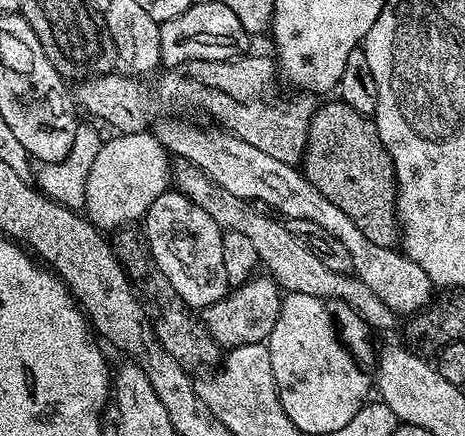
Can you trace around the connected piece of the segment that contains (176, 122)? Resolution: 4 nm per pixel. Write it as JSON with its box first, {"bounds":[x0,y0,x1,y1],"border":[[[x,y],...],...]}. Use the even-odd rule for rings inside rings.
{"bounds":[156,119,436,315],"border":[[[162,119],[157,122],[156,136],[158,142],[175,158],[189,161],[191,165],[204,170],[213,181],[220,183],[220,187],[232,191],[232,195],[257,203],[290,221],[307,221],[316,223],[316,227],[324,227],[324,231],[340,239],[348,255],[352,255],[353,276],[359,277],[364,287],[369,287],[381,302],[392,307],[394,313],[413,315],[431,304],[436,287],[432,279],[428,279],[424,267],[397,248],[376,247],[376,243],[371,243],[364,231],[360,231],[360,227],[356,227],[356,223],[352,223],[352,219],[348,219],[348,215],[344,215],[336,203],[324,199],[324,195],[320,195],[320,191],[308,183],[301,168],[272,159],[272,155],[260,151],[260,147],[244,143],[244,139],[227,133],[221,127],[209,128],[189,125],[186,119]]]}

